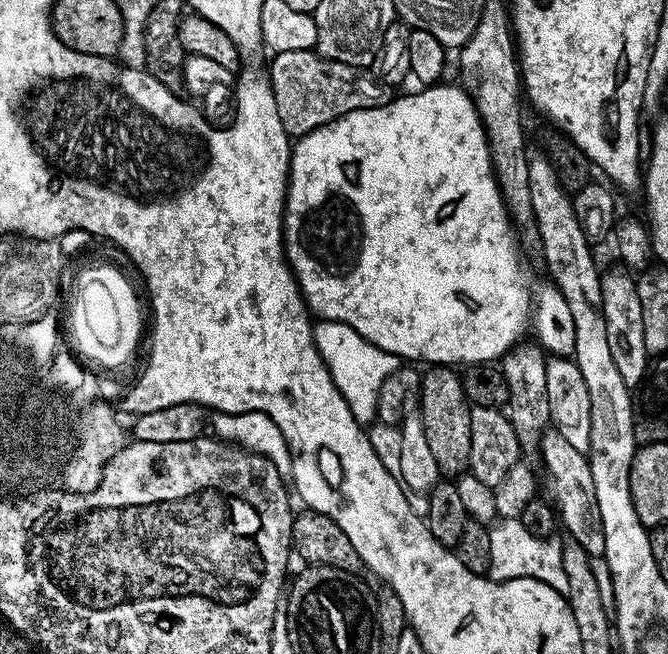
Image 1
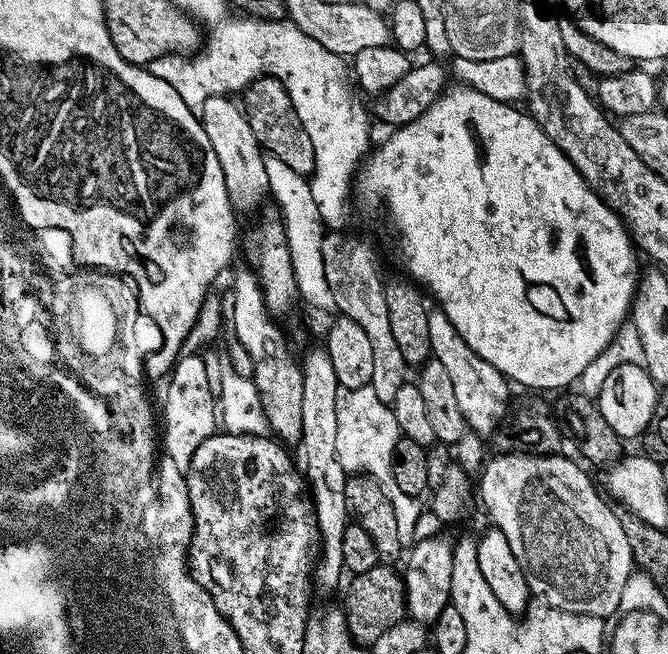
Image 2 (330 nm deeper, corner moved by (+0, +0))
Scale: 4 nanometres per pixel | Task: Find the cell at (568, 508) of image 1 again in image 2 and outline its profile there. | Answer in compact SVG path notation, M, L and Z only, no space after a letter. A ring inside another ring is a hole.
M429 311L428 325L430 326L432 356L438 362L442 362L442 366L446 366L446 370L450 374L451 382L454 385L454 395L458 406L462 409L464 421L477 436L491 437L510 412L510 404L508 408L509 381L497 368L490 366L490 362L478 358L474 354L474 350L470 350L470 346L466 346L462 334L458 334L458 330L454 330L454 322L450 322L450 318L446 318L444 312Z

